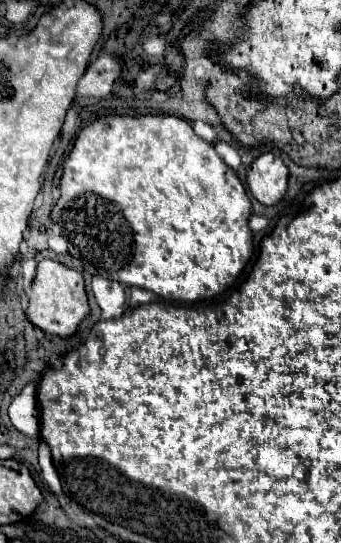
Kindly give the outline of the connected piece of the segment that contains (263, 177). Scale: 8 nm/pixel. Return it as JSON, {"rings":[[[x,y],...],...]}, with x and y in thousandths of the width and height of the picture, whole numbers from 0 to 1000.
{"rings":[[[777,280],[736,302],[724,343],[765,376],[795,379],[830,365],[842,350],[842,328],[848,313],[830,295],[801,280]]]}

